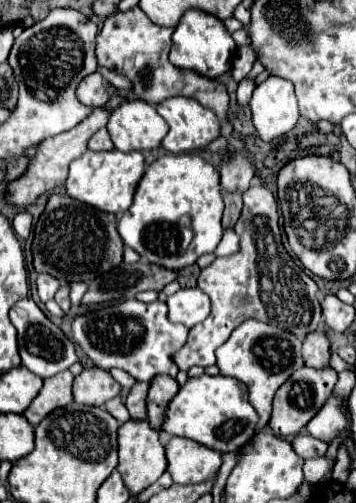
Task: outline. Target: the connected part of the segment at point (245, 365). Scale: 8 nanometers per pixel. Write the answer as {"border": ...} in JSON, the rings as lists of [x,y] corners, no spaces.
{"border":[[[248,318],[244,320],[234,332],[232,336],[216,350],[216,358],[218,358],[218,368],[220,374],[224,376],[234,376],[240,382],[244,382],[250,390],[250,402],[252,406],[258,410],[260,414],[260,422],[256,426],[256,432],[268,424],[270,420],[270,412],[272,412],[272,398],[276,394],[276,390],[284,384],[284,380],[298,368],[304,366],[304,358],[302,358],[302,338],[286,332],[274,324],[266,324],[260,322],[256,318]]]}

